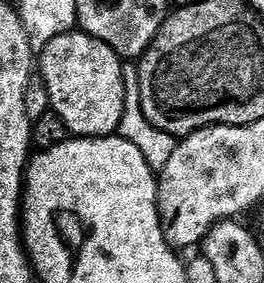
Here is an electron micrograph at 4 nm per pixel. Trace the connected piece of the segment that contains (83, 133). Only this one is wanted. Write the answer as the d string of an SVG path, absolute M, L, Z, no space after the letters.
M74 31L67 34L62 34L60 37L53 39L49 42L48 46L45 47L43 53L38 54L37 57L37 73L38 76L43 78L43 85L47 89L47 94L51 100L51 113L54 116L59 116L63 120L63 125L68 129L72 138L76 137L109 137L116 132L115 129L123 121L123 108L127 105L127 89L123 86L123 65L124 62L121 60L118 53L115 50L110 49L108 45L100 43L95 37L90 37L87 33L82 31Z

